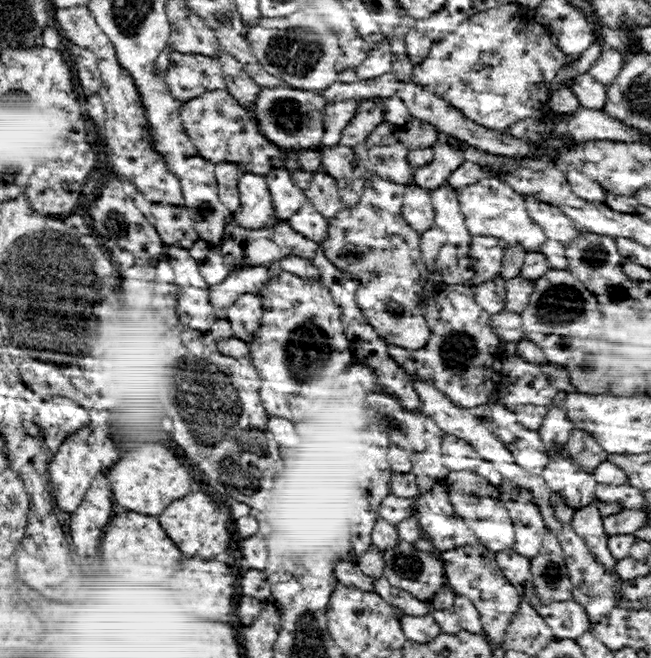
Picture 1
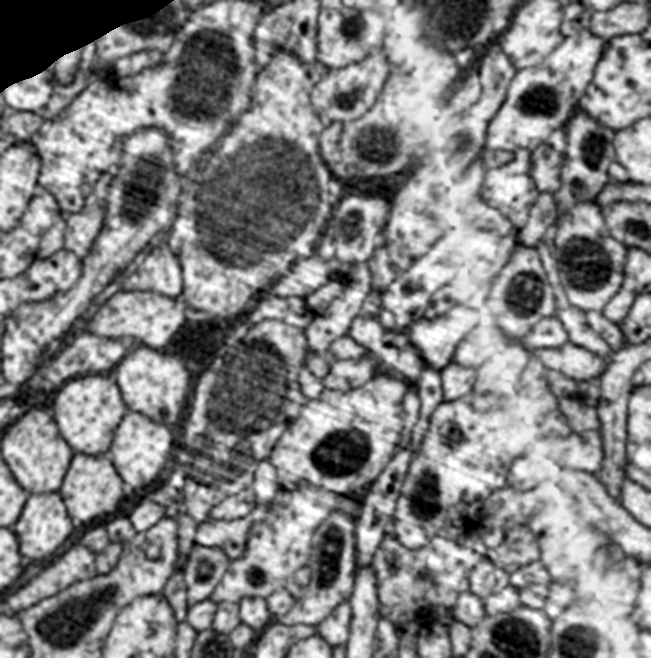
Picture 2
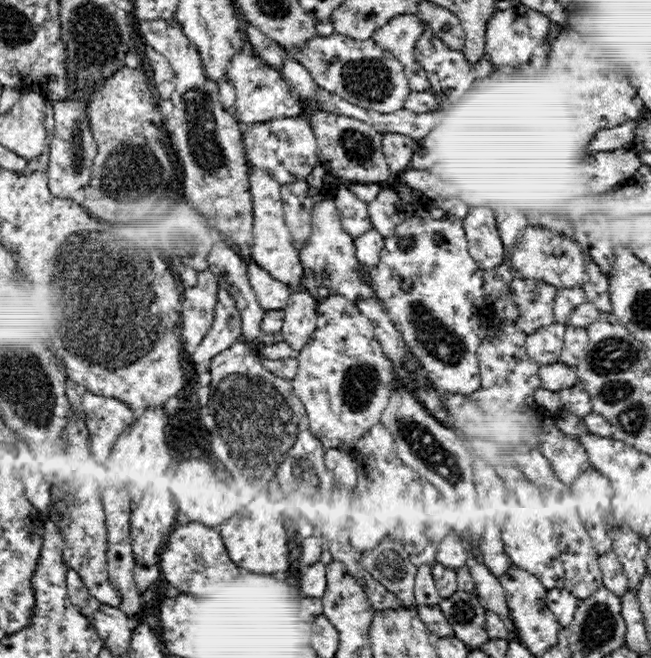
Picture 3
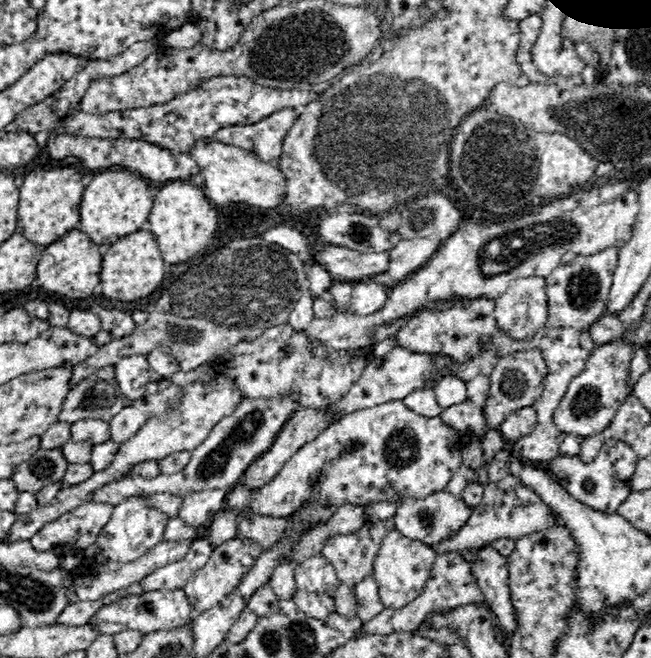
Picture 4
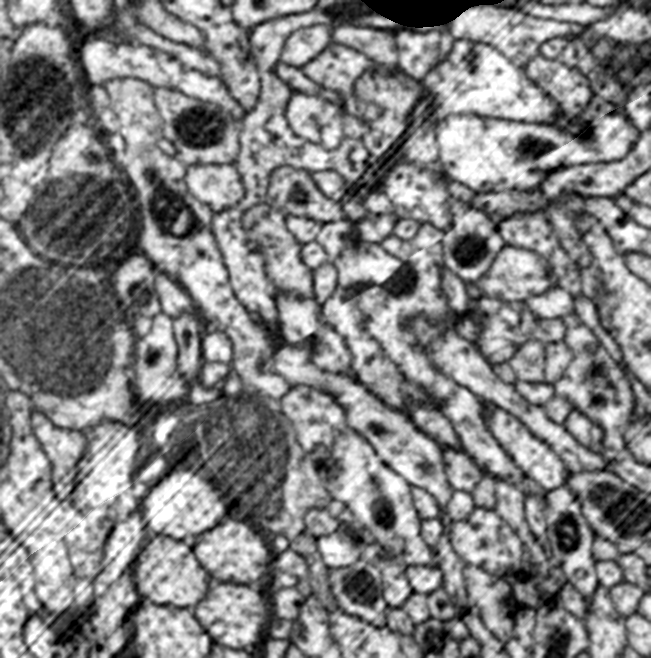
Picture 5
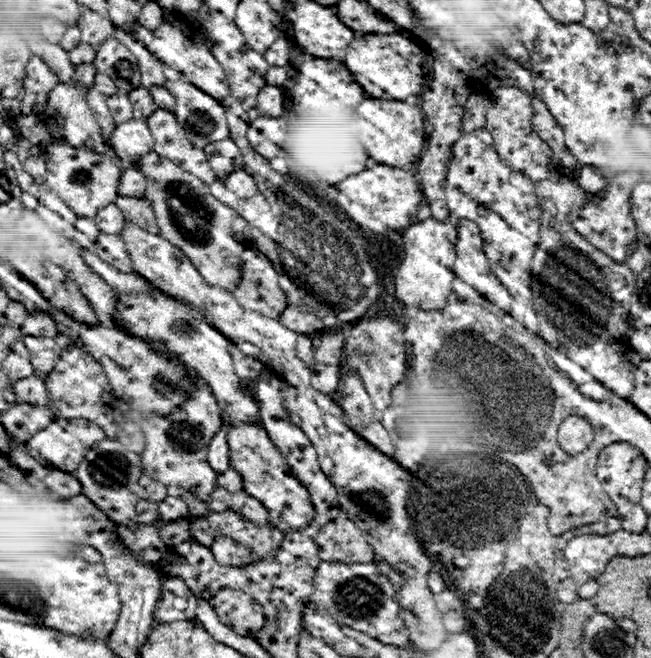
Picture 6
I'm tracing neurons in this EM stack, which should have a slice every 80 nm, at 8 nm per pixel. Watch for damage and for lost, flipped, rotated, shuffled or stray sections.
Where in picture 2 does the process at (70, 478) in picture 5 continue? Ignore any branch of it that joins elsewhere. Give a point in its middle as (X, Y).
(160, 272)

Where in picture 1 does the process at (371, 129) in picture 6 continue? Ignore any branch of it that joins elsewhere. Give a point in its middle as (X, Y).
(136, 549)

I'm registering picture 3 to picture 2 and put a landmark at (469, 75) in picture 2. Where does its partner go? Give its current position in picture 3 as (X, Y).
(145, 61)

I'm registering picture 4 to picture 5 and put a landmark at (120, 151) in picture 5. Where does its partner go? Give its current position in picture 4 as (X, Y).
(563, 209)

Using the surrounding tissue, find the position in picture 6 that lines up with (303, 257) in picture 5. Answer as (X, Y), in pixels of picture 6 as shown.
(247, 475)

